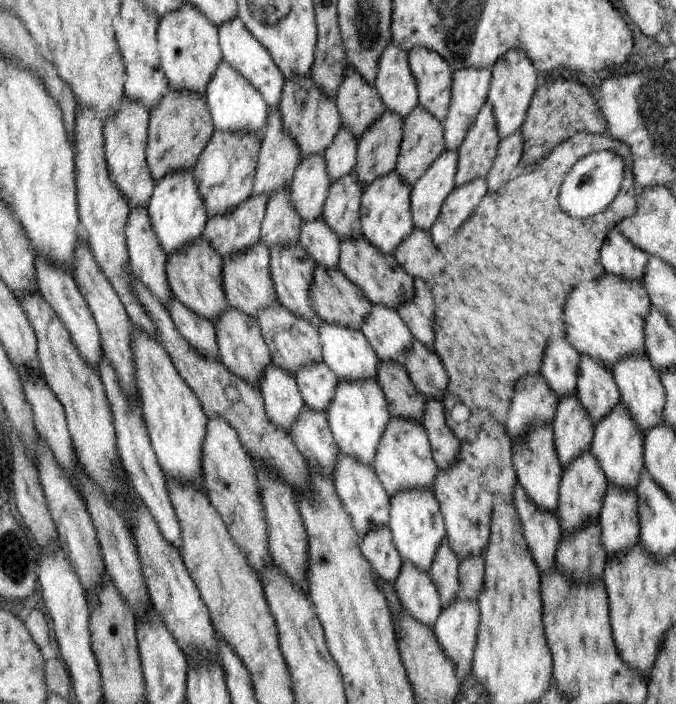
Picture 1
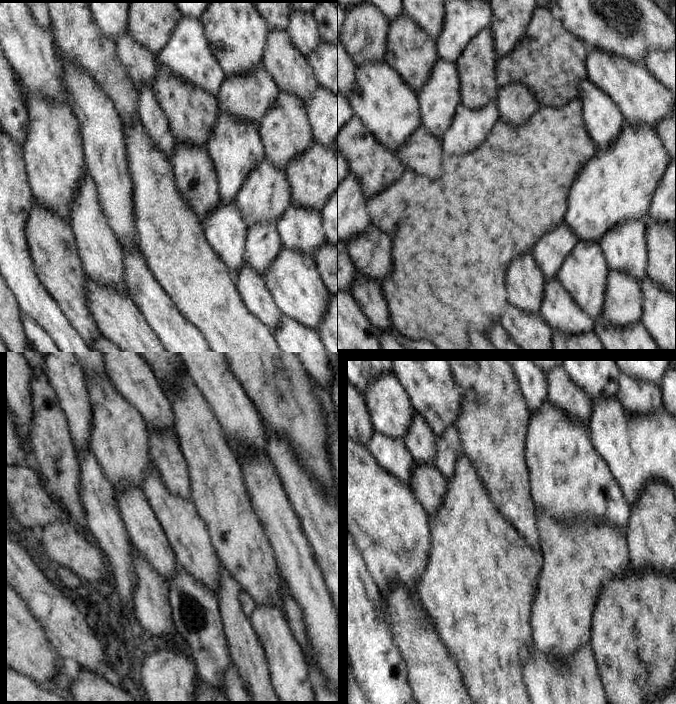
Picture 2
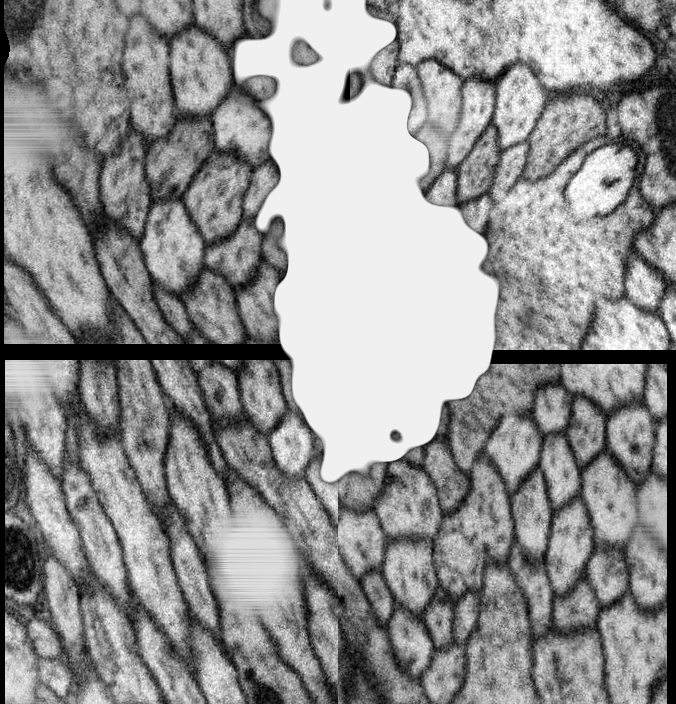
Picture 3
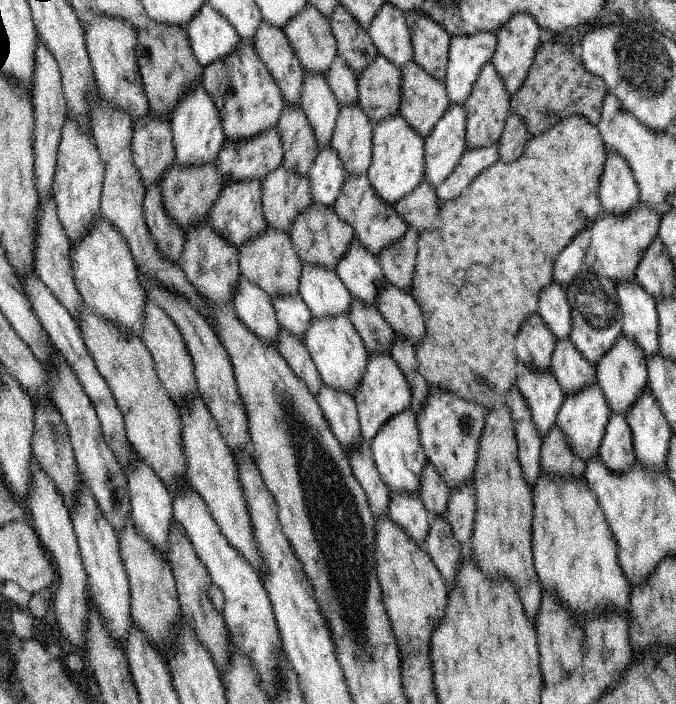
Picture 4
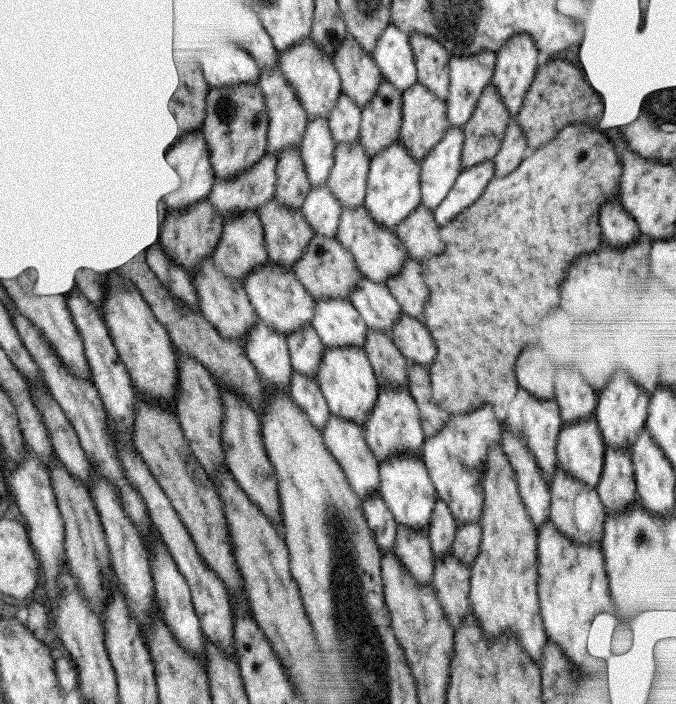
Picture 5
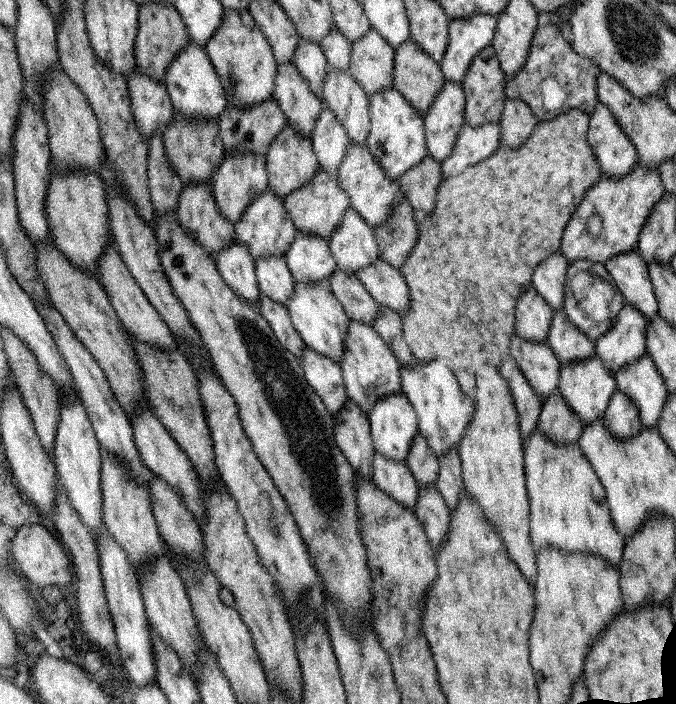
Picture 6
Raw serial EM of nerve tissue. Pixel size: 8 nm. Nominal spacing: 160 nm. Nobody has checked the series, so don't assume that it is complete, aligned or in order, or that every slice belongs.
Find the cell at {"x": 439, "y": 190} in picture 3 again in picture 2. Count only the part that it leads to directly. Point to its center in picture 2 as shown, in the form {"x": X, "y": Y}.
{"x": 439, "y": 104}

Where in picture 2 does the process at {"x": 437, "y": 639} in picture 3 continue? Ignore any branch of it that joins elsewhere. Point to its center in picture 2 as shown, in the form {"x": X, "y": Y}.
{"x": 421, "y": 440}

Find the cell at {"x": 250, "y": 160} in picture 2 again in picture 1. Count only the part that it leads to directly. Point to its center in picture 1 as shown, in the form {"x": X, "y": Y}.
{"x": 248, "y": 281}

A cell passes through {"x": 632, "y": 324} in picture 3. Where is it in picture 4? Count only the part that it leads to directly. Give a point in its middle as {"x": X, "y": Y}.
{"x": 619, "y": 241}

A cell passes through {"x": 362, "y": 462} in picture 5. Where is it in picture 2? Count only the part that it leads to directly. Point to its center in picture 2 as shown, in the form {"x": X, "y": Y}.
{"x": 302, "y": 345}

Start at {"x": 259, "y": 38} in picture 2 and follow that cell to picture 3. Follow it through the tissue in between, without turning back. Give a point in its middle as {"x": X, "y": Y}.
{"x": 215, "y": 199}

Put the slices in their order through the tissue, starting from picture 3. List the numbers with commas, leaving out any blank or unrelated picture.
3, 1, 5, 4, 6, 2

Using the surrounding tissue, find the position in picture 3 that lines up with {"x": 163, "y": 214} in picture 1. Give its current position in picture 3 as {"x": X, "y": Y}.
{"x": 166, "y": 206}

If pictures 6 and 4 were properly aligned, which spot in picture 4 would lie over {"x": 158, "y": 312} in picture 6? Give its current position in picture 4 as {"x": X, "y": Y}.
{"x": 158, "y": 312}

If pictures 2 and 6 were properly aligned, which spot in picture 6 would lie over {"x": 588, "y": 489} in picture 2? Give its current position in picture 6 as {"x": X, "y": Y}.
{"x": 579, "y": 481}

